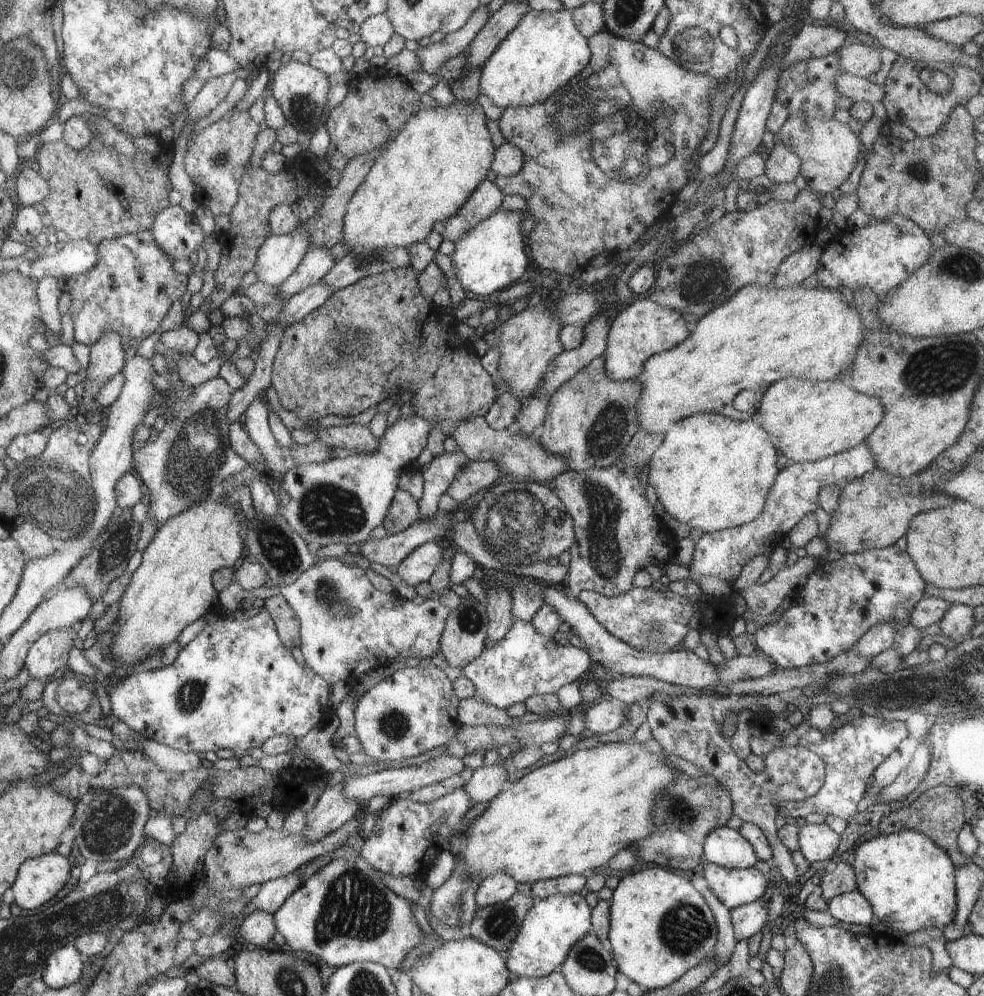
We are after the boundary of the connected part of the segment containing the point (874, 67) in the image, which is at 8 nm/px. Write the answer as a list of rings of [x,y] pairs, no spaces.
[[[850,40],[837,50],[839,67],[844,73],[866,79],[870,74],[882,69],[880,53],[881,48],[878,46],[871,48],[866,44]]]

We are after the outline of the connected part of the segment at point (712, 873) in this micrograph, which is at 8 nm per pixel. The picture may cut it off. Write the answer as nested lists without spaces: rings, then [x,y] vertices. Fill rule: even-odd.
[[[714,863],[704,869],[709,888],[730,910],[762,898],[768,886],[766,876],[759,869],[727,869]]]

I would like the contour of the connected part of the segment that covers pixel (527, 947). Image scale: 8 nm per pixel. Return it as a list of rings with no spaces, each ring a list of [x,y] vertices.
[[[580,894],[535,899],[513,943],[503,954],[510,972],[520,977],[542,978],[565,962],[570,949],[590,930],[590,906]]]

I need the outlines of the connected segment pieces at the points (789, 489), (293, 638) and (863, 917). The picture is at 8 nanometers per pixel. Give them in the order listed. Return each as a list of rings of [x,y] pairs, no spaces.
[[[863,444],[846,449],[841,453],[814,462],[787,464],[774,479],[767,492],[762,512],[754,520],[725,531],[704,533],[694,548],[693,559],[688,568],[696,584],[705,577],[716,577],[730,586],[740,576],[740,572],[750,559],[758,554],[769,554],[779,547],[787,534],[802,520],[819,507],[819,492],[822,486],[840,486],[875,469],[875,456]]]
[[[274,595],[267,598],[263,606],[273,615],[277,632],[280,634],[285,647],[290,651],[292,648],[299,648],[301,622],[288,601],[282,595]]]
[[[860,891],[841,894],[828,902],[830,914],[846,924],[852,926],[882,926],[882,921],[874,914],[872,907]]]

